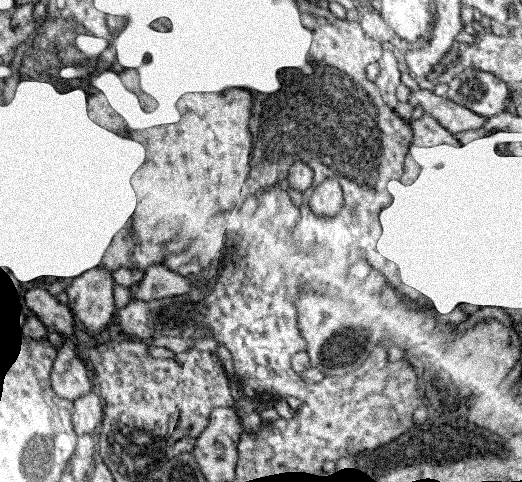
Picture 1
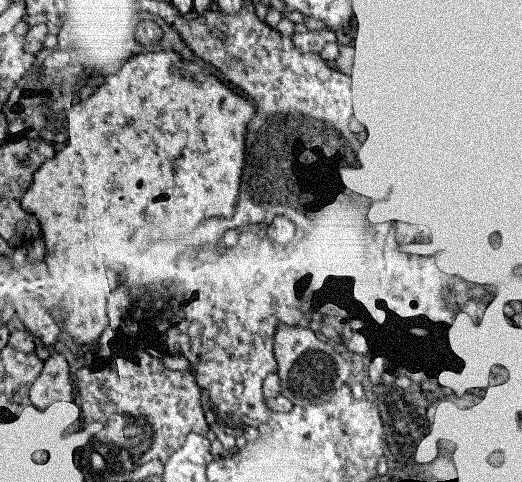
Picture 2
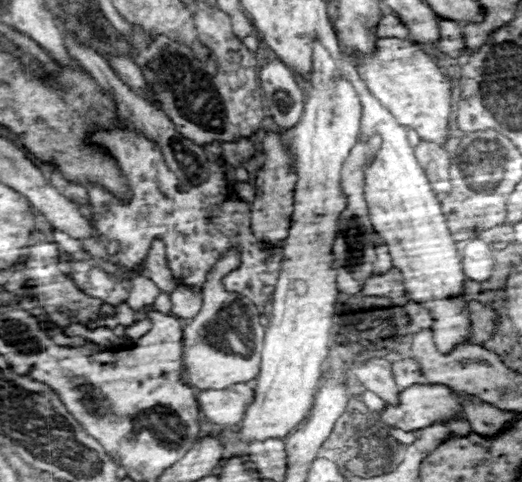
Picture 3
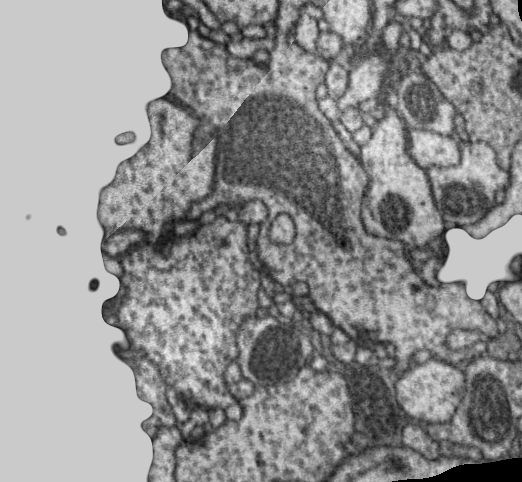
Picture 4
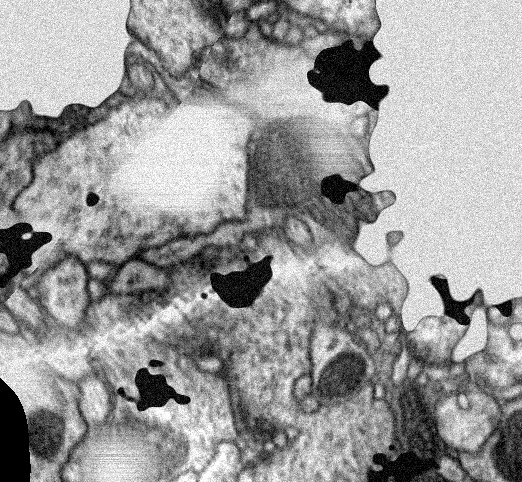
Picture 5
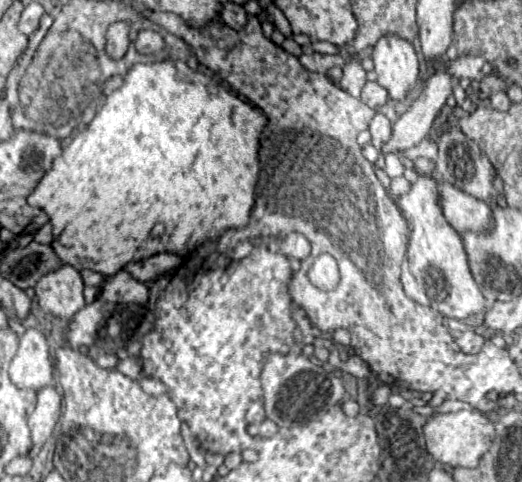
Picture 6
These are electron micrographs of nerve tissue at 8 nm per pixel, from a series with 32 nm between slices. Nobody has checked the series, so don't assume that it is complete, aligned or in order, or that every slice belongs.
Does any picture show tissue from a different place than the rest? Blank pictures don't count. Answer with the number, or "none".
3

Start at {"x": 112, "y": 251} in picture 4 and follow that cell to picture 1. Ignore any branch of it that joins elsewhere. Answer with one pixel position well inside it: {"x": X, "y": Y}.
{"x": 314, "y": 102}

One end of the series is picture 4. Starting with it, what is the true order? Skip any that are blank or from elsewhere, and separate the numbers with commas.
4, 6, 2, 5, 1

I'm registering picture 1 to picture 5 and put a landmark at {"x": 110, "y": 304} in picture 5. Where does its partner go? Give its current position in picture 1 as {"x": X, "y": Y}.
{"x": 134, "y": 308}

